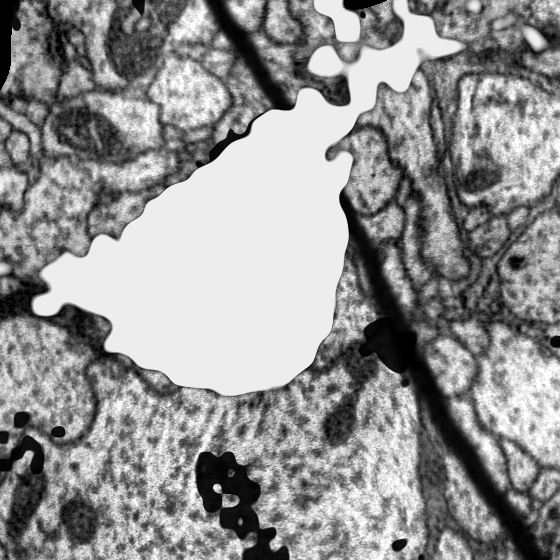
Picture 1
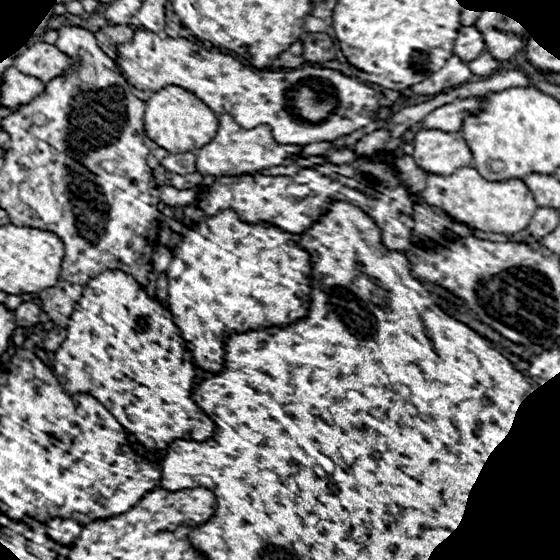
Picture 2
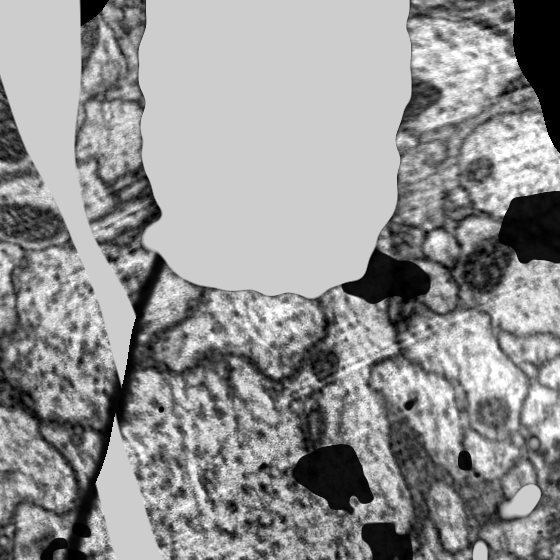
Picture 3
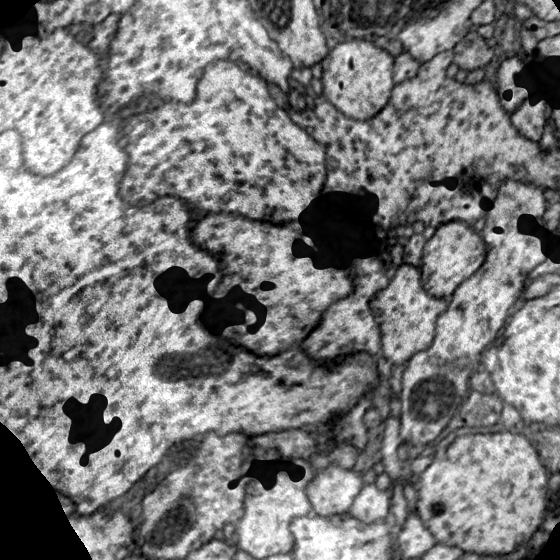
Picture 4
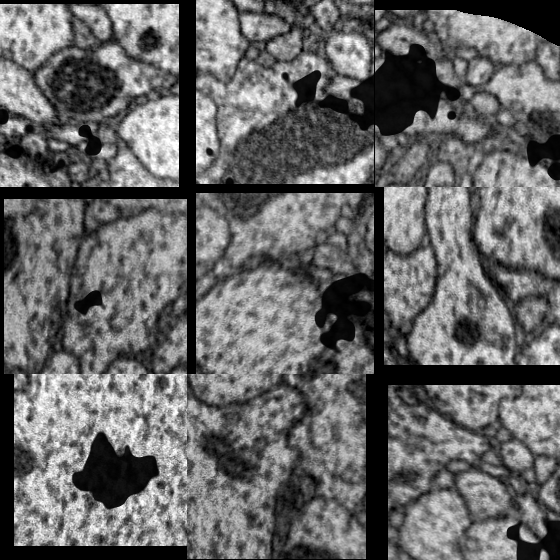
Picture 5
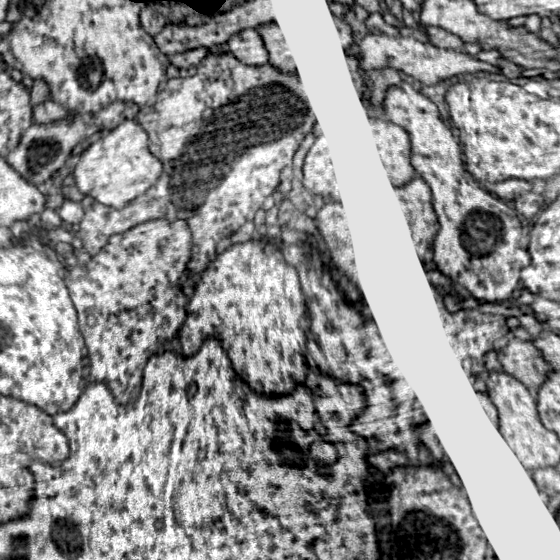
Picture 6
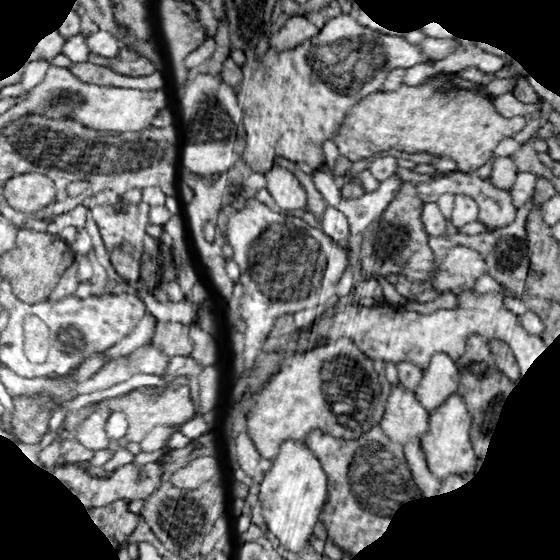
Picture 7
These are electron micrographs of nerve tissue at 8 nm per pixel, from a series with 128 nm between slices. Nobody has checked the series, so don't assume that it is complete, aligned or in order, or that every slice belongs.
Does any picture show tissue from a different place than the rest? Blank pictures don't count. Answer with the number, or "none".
7

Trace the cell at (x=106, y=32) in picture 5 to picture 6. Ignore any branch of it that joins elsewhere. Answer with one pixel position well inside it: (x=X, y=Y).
(x=40, y=92)

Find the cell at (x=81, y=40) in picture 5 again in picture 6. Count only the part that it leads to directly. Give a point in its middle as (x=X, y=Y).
(x=46, y=113)

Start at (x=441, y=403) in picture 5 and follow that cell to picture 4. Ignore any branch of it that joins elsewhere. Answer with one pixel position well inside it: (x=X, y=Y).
(x=433, y=384)

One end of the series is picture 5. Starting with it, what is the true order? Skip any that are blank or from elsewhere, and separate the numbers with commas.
5, 6, 2, 4, 1, 3

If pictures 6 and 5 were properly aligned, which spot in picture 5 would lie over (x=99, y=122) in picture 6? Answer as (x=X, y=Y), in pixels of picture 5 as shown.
(x=147, y=82)

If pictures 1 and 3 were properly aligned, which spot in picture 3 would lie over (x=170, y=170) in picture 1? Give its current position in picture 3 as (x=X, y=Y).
(x=105, y=233)

